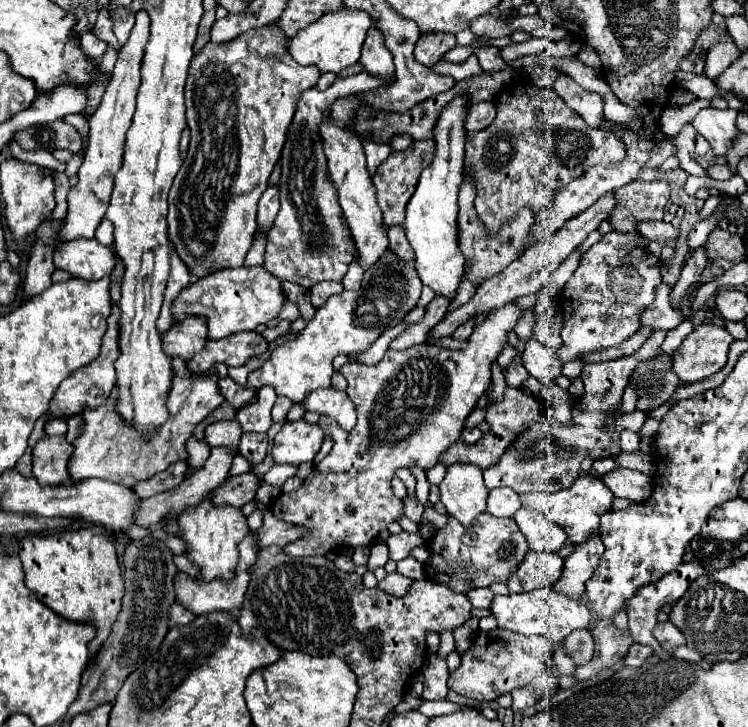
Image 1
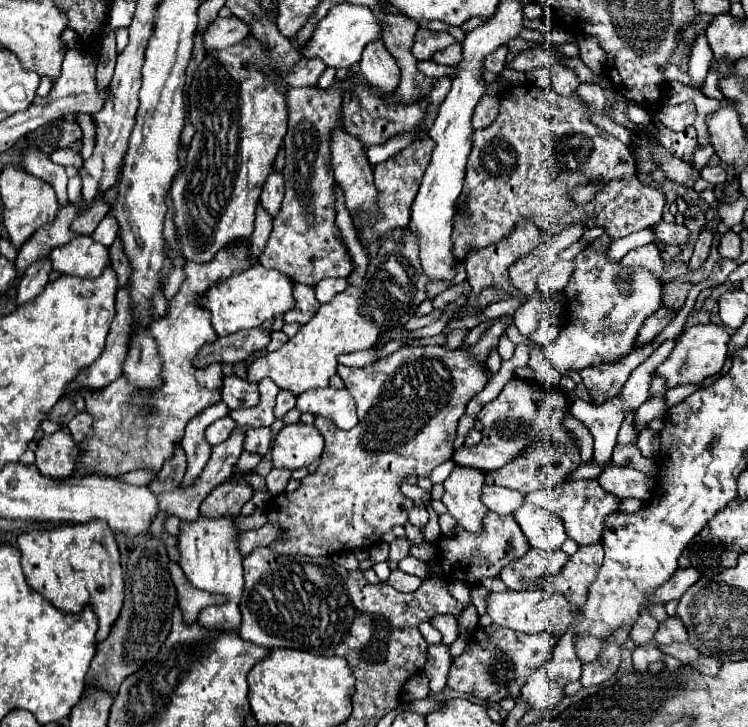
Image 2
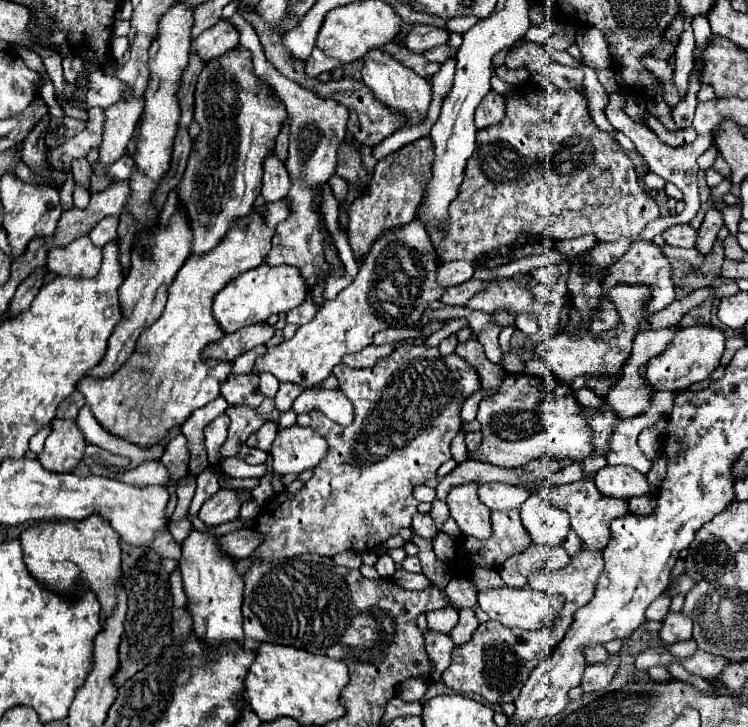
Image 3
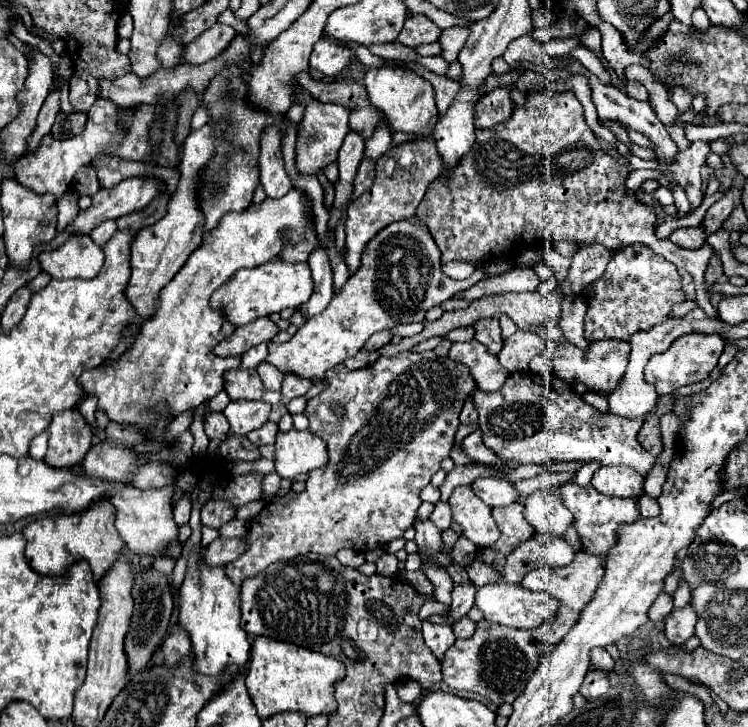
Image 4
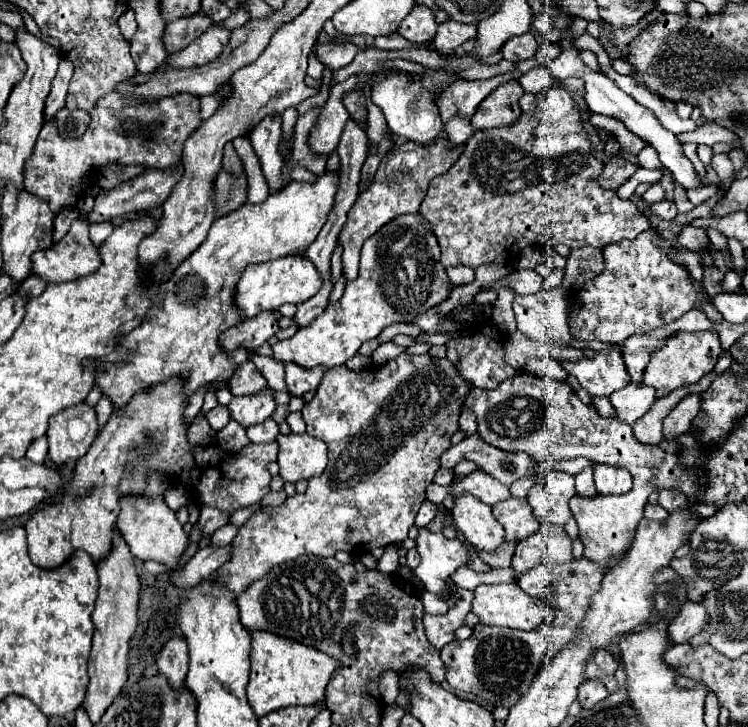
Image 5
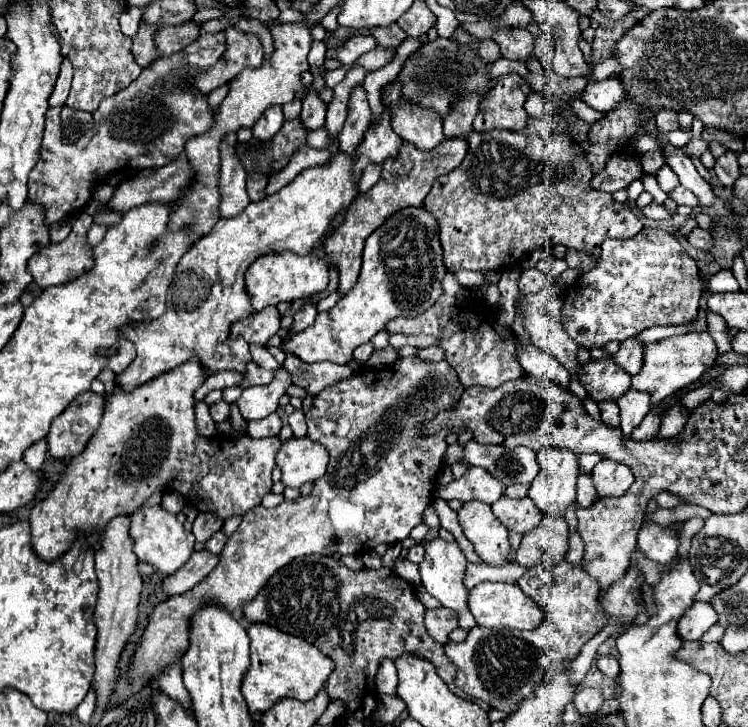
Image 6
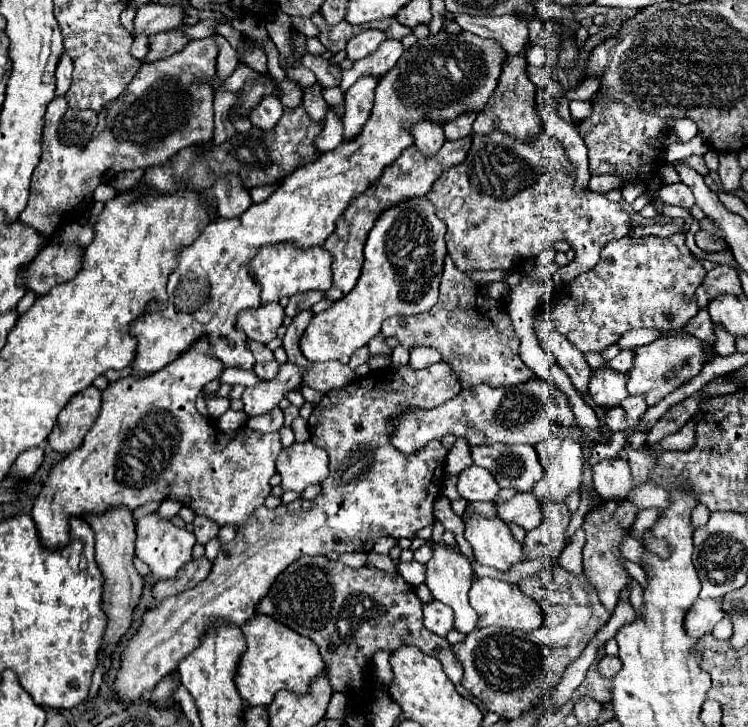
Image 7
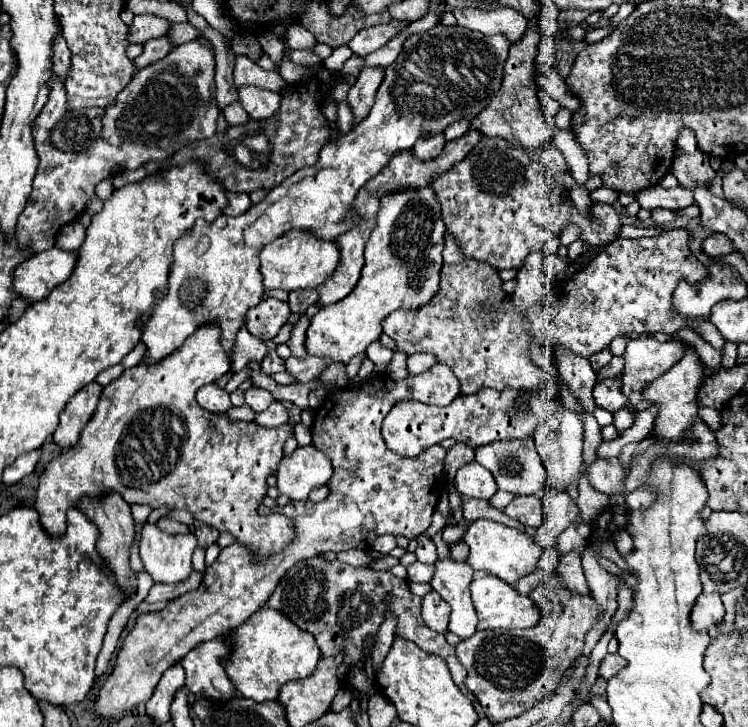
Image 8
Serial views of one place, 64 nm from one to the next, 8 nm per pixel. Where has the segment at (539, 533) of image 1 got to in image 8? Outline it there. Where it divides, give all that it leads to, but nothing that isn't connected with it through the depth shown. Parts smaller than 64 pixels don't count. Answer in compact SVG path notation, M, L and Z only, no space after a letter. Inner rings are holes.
M672 230L662 232L654 238L636 238L636 240L624 240L618 238L608 248L604 248L588 266L582 270L576 280L570 280L570 284L562 284L562 294L550 294L530 306L526 312L522 312L512 296L502 290L502 278L494 266L488 262L478 262L476 258L464 256L464 252L458 246L458 240L454 234L446 232L446 246L444 246L444 266L442 266L442 280L440 288L434 294L434 298L420 306L420 308L400 308L392 312L384 322L384 332L396 342L396 348L404 352L406 356L412 356L416 352L428 352L436 356L440 364L446 364L454 370L456 378L460 380L460 394L476 394L480 388L494 388L494 390L546 390L554 396L554 418L558 418L558 426L550 426L548 422L540 422L534 432L536 446L540 448L542 462L548 470L546 486L552 486L552 490L568 488L574 482L574 476L578 474L582 466L582 422L580 418L566 408L562 400L562 384L558 378L550 378L532 358L530 348L532 344L538 344L542 350L548 348L548 340L554 338L556 346L564 346L562 350L570 350L578 356L590 358L592 354L604 350L614 336L618 334L654 334L664 332L672 334L680 330L680 322L672 322L672 292L680 278L688 278L688 282L698 282L704 278L706 266L692 256L688 248L688 234L686 230Z

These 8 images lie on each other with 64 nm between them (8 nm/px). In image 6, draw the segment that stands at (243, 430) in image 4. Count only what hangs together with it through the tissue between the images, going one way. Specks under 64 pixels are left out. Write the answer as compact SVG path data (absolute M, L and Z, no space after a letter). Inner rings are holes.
M281 367L274 380L266 386L250 386L238 398L238 406L244 420L260 420L278 408L278 400L292 386L292 374Z

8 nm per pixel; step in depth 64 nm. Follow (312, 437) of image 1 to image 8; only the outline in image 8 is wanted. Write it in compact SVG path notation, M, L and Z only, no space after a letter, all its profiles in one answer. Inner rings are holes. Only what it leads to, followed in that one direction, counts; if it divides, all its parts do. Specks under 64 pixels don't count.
M314 446L296 448L290 456L284 456L276 472L276 488L292 502L308 500L314 488L326 486L332 478L332 464L326 454Z

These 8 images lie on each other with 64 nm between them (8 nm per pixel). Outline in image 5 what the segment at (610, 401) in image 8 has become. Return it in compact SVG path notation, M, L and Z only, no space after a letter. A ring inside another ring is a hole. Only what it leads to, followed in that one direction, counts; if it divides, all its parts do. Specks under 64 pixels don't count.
M620 346L612 350L596 352L594 358L582 358L578 362L560 362L562 368L576 376L580 386L592 396L612 396L630 384L630 374L624 370L624 360L620 358Z

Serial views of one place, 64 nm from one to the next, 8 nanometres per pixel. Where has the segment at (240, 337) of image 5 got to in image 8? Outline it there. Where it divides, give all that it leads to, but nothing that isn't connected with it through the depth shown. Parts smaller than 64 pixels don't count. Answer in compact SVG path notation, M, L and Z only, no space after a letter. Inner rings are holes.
M266 298L248 310L244 320L246 320L248 330L254 336L258 336L262 340L270 340L288 322L288 316L290 316L288 302L282 302L276 298Z

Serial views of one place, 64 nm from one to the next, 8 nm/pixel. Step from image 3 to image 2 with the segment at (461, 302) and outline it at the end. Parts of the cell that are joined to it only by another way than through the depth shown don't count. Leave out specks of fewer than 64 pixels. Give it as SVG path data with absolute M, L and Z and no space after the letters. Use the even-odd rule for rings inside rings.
M462 282L462 284L456 284L456 286L440 292L438 296L434 296L432 304L434 304L434 308L446 308L448 304L456 302L458 298L462 298L462 294L470 294L470 292L472 292L470 282Z

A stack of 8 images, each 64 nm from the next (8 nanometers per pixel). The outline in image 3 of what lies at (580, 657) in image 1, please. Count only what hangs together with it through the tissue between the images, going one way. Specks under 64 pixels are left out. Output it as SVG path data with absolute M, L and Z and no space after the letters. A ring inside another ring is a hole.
M588 646L584 648L584 656L588 664L602 664L608 660L610 654L604 650L604 646Z

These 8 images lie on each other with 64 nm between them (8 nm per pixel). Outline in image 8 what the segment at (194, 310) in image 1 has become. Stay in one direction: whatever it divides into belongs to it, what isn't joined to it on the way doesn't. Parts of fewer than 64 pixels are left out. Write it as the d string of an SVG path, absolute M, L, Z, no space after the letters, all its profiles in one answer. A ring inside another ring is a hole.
M290 230L280 238L272 240L260 252L260 272L264 278L264 288L316 288L320 286L338 266L340 246L334 240L322 240L310 230Z

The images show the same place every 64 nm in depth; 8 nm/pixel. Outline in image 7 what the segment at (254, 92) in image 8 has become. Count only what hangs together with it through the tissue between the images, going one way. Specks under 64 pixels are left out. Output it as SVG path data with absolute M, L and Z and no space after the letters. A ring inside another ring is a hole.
M264 96L252 110L250 110L250 122L258 128L270 130L282 116L282 102L276 96Z

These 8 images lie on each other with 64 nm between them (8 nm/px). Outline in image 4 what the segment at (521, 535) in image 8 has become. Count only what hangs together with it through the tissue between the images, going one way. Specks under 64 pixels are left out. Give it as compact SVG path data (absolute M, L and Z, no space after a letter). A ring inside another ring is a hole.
M458 486L450 496L452 518L460 524L462 534L478 548L490 548L498 542L500 530L490 514L490 508L472 494L470 486Z

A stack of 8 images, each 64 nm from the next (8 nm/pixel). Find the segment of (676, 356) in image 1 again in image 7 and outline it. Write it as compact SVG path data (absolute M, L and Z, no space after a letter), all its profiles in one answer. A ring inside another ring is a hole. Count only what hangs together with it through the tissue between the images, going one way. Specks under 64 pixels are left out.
M676 336L676 338L660 338L646 346L634 348L632 370L628 372L628 384L626 384L628 394L646 396L650 392L650 398L646 398L646 404L648 406L658 404L666 394L670 394L680 386L680 382L664 382L664 374L668 374L668 370L680 370L680 366L684 366L684 362L688 360L690 364L688 364L688 370L684 370L684 378L694 378L702 370L702 364L706 362L706 354L704 354L706 346L708 344L704 340L698 340L694 336Z

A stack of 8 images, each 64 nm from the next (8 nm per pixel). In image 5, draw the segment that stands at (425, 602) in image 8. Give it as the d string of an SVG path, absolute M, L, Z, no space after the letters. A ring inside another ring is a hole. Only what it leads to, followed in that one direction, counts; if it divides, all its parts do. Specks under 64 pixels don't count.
M462 590L460 602L454 608L450 608L446 614L442 616L426 614L424 616L426 636L432 642L432 646L442 648L444 644L454 640L454 630L458 630L464 624L464 616L470 612L470 604L472 604L472 592Z

